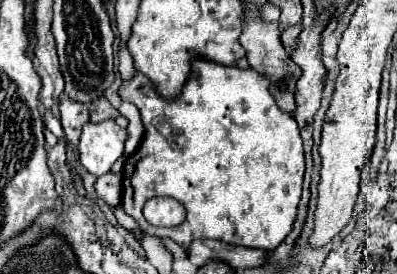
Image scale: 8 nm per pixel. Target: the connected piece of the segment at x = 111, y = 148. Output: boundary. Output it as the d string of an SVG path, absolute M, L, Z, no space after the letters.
M115 121L85 125L79 143L81 165L95 177L109 173L115 161L123 155L125 141L127 131Z

